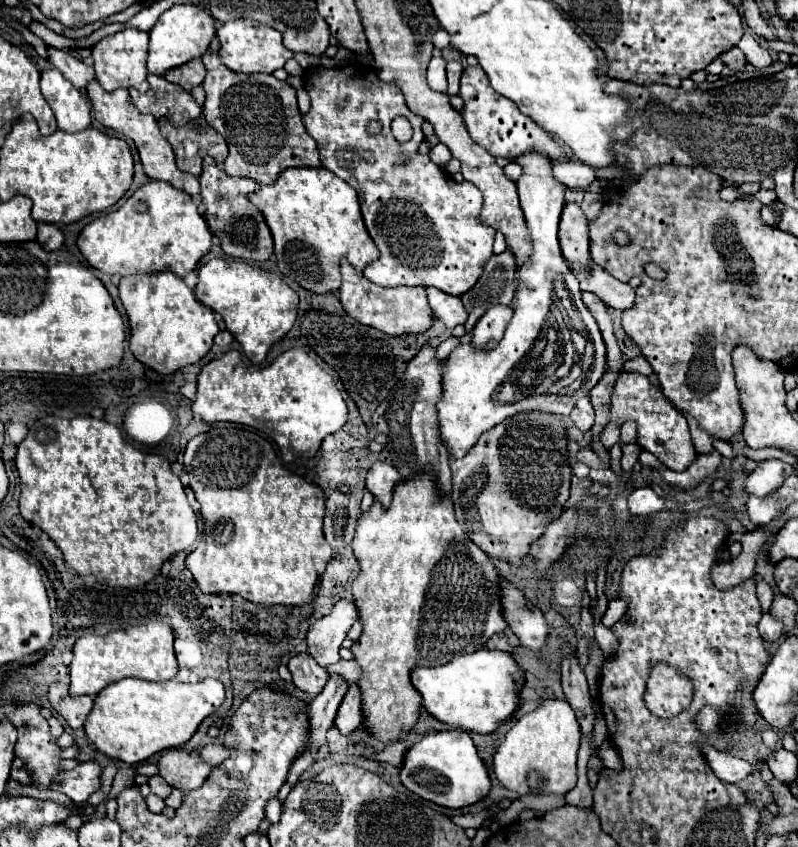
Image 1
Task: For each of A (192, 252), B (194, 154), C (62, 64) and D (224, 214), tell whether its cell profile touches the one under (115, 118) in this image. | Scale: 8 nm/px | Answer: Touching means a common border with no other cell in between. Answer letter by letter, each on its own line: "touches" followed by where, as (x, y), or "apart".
A: touches (172, 185)
B: touches (173, 152)
C: touches (87, 83)
D: touches (199, 183)

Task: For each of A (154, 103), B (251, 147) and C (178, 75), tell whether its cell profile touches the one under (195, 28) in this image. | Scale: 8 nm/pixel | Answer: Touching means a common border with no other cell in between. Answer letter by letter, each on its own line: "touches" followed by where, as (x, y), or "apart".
A: touches (156, 73)
B: touches (208, 47)
C: touches (181, 64)

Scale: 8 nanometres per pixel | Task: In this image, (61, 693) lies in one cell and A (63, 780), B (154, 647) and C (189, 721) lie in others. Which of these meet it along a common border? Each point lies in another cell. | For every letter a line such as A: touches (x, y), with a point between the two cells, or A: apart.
A: apart
B: touches (78, 695)
C: touches (89, 713)

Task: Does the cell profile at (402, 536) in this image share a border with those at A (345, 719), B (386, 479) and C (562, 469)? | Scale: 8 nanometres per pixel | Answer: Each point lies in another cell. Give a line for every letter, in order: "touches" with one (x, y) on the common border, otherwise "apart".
A: touches (361, 701)
B: touches (390, 496)
C: touches (465, 531)

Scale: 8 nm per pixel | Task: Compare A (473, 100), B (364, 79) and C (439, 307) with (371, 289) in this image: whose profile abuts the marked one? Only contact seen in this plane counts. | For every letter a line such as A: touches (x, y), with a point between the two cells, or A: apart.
A: apart
B: touches (389, 286)
C: touches (427, 302)

